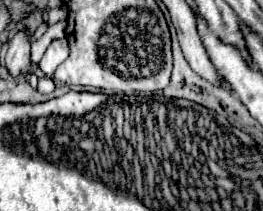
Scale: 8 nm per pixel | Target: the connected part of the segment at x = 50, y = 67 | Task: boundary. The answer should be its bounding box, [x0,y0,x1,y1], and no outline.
[40,40,68,78]

